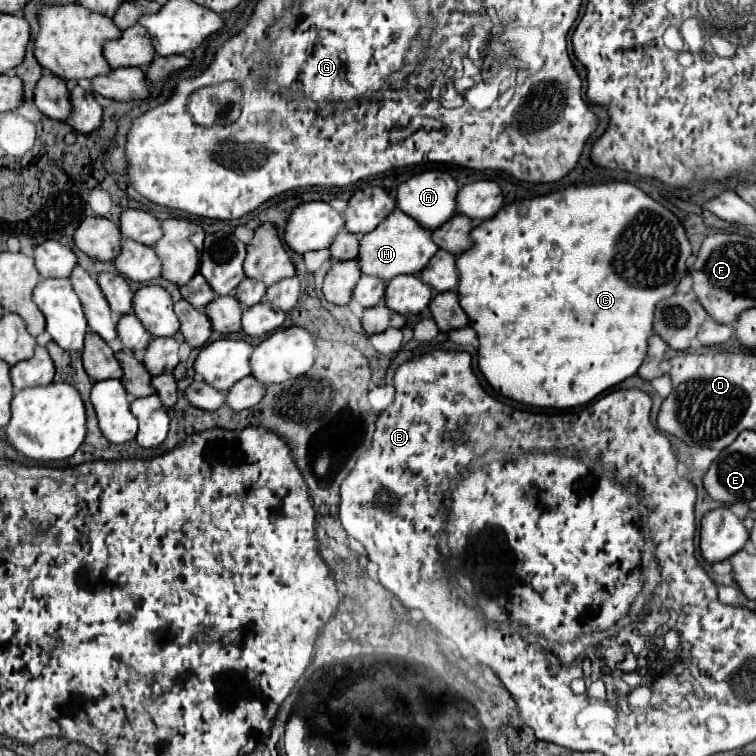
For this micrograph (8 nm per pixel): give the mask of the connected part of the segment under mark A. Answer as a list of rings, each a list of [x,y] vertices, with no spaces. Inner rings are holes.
[[[430,170],[416,174],[398,186],[396,208],[412,216],[418,224],[424,224],[424,228],[438,228],[456,214],[456,194],[458,194],[458,184],[450,174]]]

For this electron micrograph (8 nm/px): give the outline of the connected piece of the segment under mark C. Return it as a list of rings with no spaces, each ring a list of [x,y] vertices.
[[[628,182],[570,186],[560,192],[552,192],[546,196],[520,200],[520,202],[512,202],[504,206],[492,220],[486,220],[472,230],[472,248],[468,248],[468,252],[462,252],[456,258],[456,268],[460,276],[460,282],[458,282],[460,306],[468,314],[470,326],[476,330],[476,336],[480,342],[478,346],[480,372],[484,374],[488,384],[494,388],[494,392],[526,406],[564,410],[564,408],[576,408],[576,406],[592,402],[598,394],[634,376],[636,370],[640,368],[646,354],[648,336],[652,334],[654,308],[660,300],[672,296],[676,290],[676,284],[688,274],[686,260],[690,258],[690,254],[692,254],[692,248],[680,220],[670,210],[666,210],[660,202],[652,200],[648,194],[644,194],[640,188]]]

